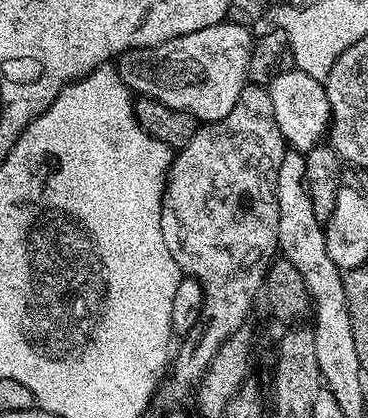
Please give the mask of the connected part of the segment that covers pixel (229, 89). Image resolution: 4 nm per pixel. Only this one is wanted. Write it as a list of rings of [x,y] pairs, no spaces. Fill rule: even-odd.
[[[230,22],[214,24],[205,26],[205,30],[193,30],[193,34],[161,42],[152,48],[131,48],[117,57],[117,71],[125,86],[140,97],[156,100],[173,110],[187,112],[199,122],[220,120],[229,114],[229,110],[233,110],[233,106],[237,106],[243,85],[248,83],[247,67],[252,43],[253,32],[248,25]]]

